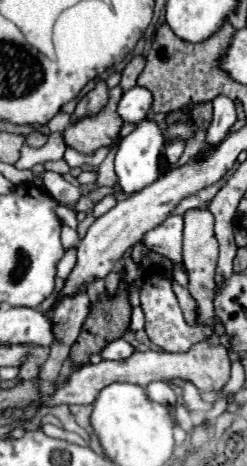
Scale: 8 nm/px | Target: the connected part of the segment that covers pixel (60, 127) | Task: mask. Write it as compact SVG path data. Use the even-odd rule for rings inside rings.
M60 112L60 114L56 114L46 126L50 128L50 132L64 132L64 130L70 126L70 114Z

